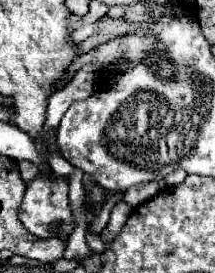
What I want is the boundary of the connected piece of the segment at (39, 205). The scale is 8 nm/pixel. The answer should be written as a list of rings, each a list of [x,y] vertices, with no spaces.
[[[36,177],[26,185],[18,219],[32,235],[44,239],[46,223],[56,223],[56,215],[64,215],[62,221],[72,221],[68,203],[68,183],[62,177]]]

